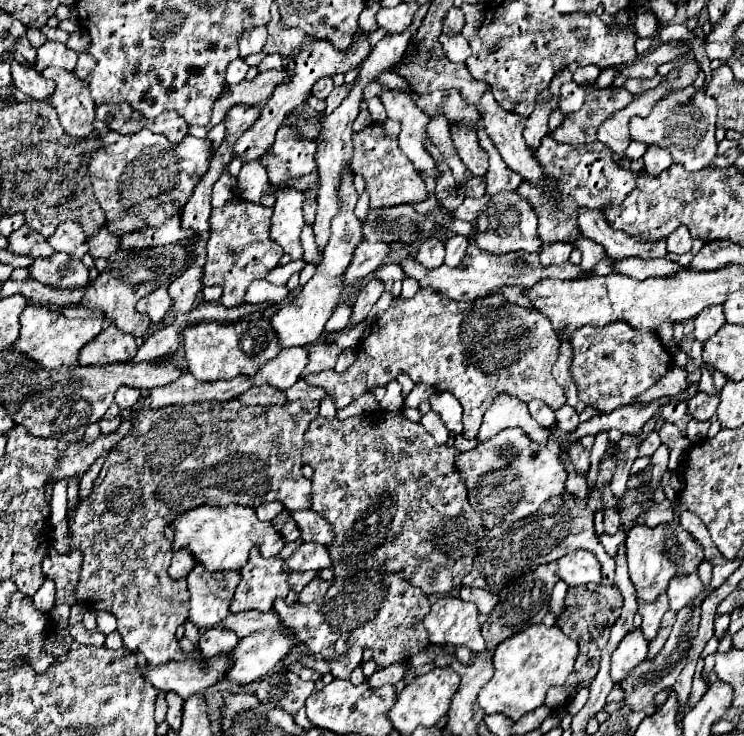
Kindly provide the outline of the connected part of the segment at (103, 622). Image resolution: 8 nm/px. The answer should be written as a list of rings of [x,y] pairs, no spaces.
[[[97,611],[96,623],[96,630],[105,635],[116,631],[117,628],[115,617],[108,611]]]

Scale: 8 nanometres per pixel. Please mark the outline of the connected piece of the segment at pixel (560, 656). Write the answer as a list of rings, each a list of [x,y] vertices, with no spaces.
[[[532,625],[522,633],[516,633],[502,641],[494,653],[494,677],[480,691],[478,703],[486,713],[502,713],[510,719],[520,719],[522,715],[534,711],[544,703],[546,691],[552,685],[564,685],[566,677],[574,669],[576,643],[568,639],[560,627],[552,625]]]

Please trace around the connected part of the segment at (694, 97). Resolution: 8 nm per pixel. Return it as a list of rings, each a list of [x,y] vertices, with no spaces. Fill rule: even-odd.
[[[684,87],[684,91],[672,91],[668,99],[660,99],[646,117],[632,117],[630,135],[634,141],[642,141],[648,147],[656,145],[668,149],[676,163],[682,163],[688,171],[706,167],[716,157],[716,101],[696,87]]]

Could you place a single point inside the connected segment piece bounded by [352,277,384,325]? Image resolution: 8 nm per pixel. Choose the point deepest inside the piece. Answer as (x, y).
(375, 288)

